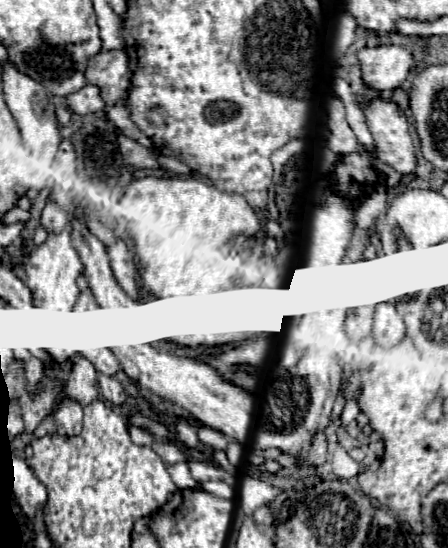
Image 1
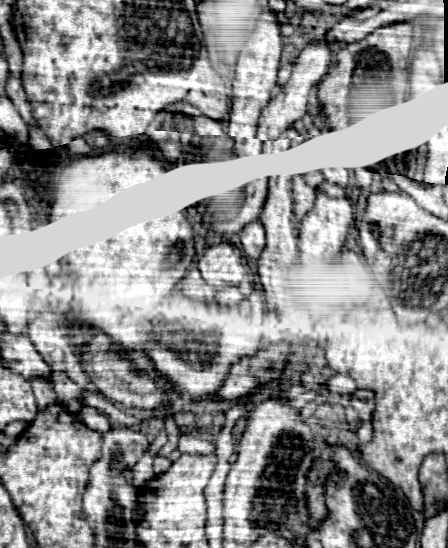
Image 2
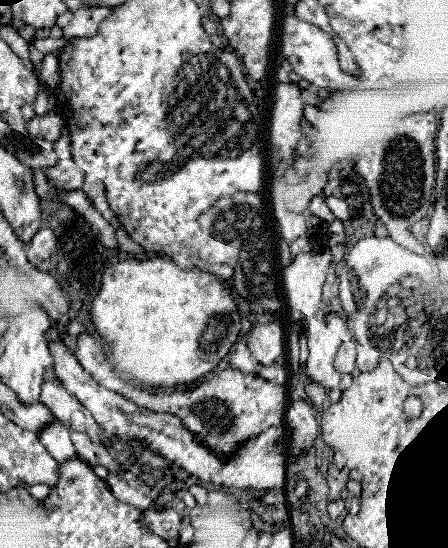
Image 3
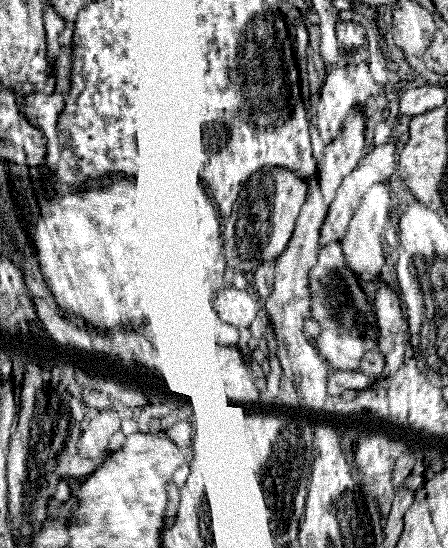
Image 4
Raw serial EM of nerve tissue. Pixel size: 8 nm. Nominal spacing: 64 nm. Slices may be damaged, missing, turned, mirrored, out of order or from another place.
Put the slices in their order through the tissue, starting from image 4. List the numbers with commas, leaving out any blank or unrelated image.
4, 2, 3, 1

